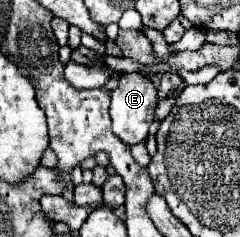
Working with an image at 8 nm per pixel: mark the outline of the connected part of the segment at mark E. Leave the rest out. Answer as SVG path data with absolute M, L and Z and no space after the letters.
M143 73L119 77L119 85L111 91L113 133L125 143L135 145L147 139L149 125L157 107L157 91Z

